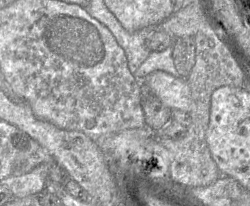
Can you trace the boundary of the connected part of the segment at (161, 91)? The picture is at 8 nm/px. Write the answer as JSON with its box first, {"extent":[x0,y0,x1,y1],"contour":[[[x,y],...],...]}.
{"extent":[144,71,192,113],"contour":[[[154,71],[144,79],[166,107],[188,113],[192,110],[191,91],[184,80],[164,71]]]}

